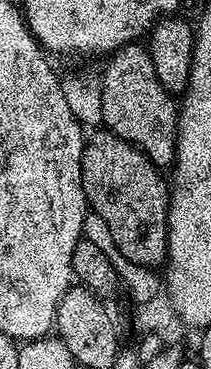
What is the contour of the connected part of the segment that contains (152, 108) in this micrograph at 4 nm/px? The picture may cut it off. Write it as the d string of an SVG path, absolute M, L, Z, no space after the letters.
M135 42L118 49L106 62L100 79L102 124L129 144L134 144L159 170L169 169L178 154L180 108L175 97L160 86L149 51Z

